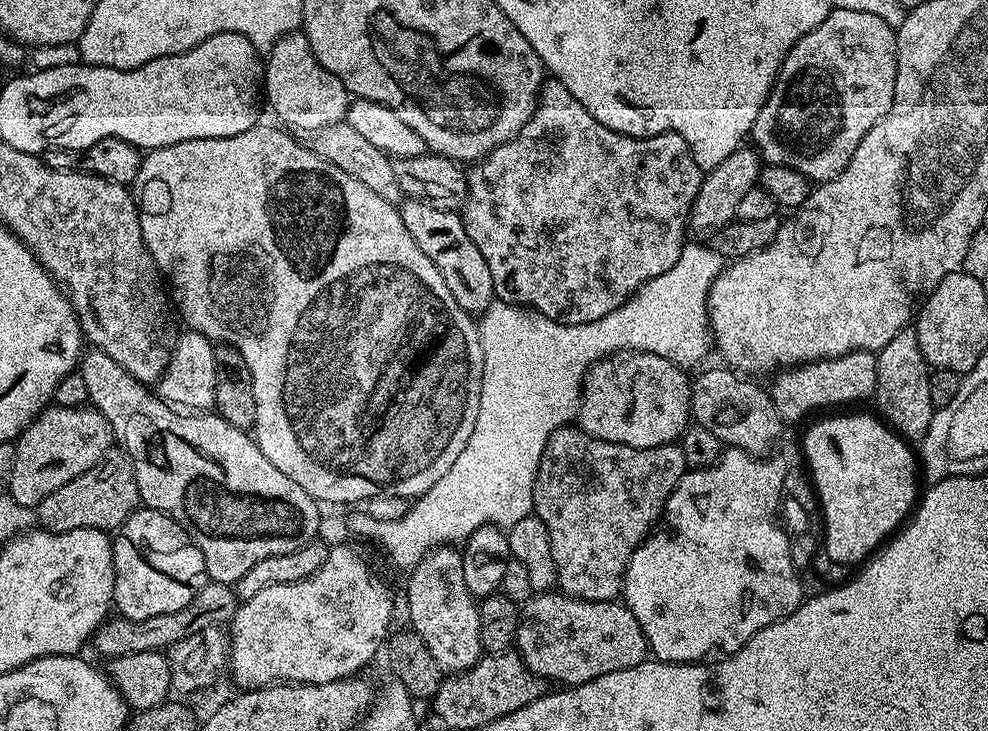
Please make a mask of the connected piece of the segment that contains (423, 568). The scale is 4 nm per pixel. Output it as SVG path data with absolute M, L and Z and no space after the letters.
M441 546L427 552L407 573L408 620L411 631L416 632L430 646L438 666L445 674L459 674L473 668L485 655L480 641L480 609L477 597L466 590L462 578L462 558L452 546Z

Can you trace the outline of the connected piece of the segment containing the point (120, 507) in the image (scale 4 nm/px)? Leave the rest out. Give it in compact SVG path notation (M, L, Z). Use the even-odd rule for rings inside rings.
M110 450L97 464L90 466L90 470L86 470L86 474L78 474L78 478L66 482L66 486L58 486L58 490L54 490L54 494L46 494L46 498L42 498L42 502L36 505L34 511L39 527L45 532L97 528L111 533L126 522L128 515L135 512L139 504L138 482L134 478L131 460L123 451Z

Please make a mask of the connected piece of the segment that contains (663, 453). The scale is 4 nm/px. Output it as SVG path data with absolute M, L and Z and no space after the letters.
M576 426L554 430L538 462L532 507L550 530L559 591L576 600L616 600L634 550L661 523L668 495L687 468L679 443L635 448L594 440Z

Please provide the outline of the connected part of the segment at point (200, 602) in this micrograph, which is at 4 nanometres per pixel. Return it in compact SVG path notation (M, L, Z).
M209 582L202 586L202 590L198 590L198 594L194 594L194 598L190 602L186 602L186 606L182 610L174 610L170 614L154 614L154 618L142 618L141 620L131 620L122 615L117 615L116 620L105 619L104 623L92 633L90 644L91 647L96 647L97 654L104 656L103 658L167 650L173 644L182 642L182 638L190 638L190 634L198 634L198 630L227 625L236 613L237 607L235 591L229 585Z

